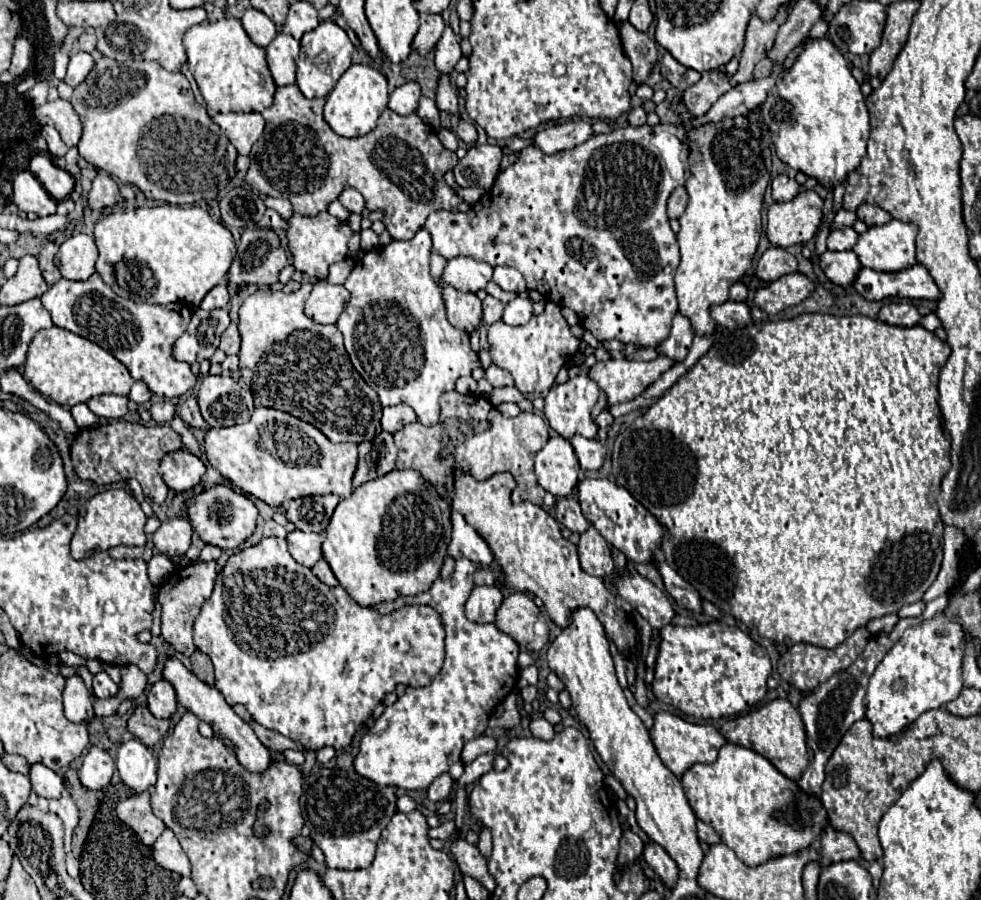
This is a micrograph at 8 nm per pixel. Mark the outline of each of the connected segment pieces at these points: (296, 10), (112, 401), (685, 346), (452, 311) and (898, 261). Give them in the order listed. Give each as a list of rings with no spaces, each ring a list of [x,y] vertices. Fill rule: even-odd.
[[[297,1],[291,5],[287,21],[283,25],[283,31],[293,35],[295,39],[301,39],[303,33],[313,31],[319,25],[319,17],[317,17],[317,9],[311,3],[305,1]]]
[[[99,395],[87,401],[89,409],[95,415],[105,419],[121,419],[129,411],[127,403],[129,403],[129,397],[125,395]]]
[[[677,313],[673,317],[673,327],[671,327],[669,337],[659,345],[659,353],[675,361],[683,361],[685,355],[689,353],[693,339],[695,339],[695,331],[693,331],[693,325],[689,323],[689,317]]]
[[[443,285],[443,303],[447,309],[447,319],[453,327],[471,333],[481,321],[481,301],[475,293],[463,293],[455,287]]]
[[[893,219],[861,233],[853,251],[863,267],[875,271],[903,271],[917,263],[915,237],[917,225]]]

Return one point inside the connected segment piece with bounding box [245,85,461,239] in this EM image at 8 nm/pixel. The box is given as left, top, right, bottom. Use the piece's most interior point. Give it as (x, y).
(398, 167)

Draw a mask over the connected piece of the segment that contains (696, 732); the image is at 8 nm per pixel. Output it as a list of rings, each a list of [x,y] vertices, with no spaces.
[[[659,711],[655,715],[655,723],[649,733],[651,733],[651,739],[655,743],[655,749],[663,761],[663,765],[667,769],[671,769],[677,777],[681,777],[695,763],[713,763],[717,759],[719,749],[727,743],[725,737],[713,725],[689,723],[689,721],[681,719],[679,715],[667,713],[667,711]]]

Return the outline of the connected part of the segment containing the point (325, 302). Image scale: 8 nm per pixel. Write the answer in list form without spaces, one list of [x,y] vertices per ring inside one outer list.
[[[317,281],[305,301],[305,315],[317,323],[335,323],[349,301],[349,291],[343,285]]]

